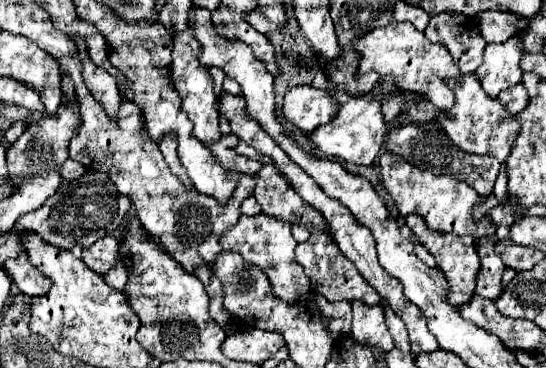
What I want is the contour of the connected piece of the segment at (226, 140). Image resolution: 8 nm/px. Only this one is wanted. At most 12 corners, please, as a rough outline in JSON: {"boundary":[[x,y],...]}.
{"boundary":[[223,135],[209,151],[227,167],[259,173],[261,163],[235,153],[237,137]]}

